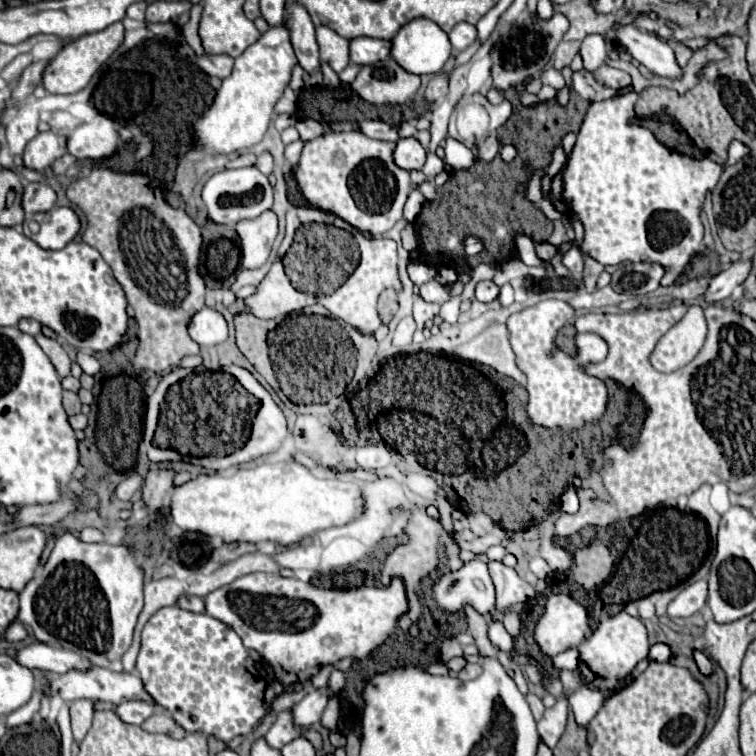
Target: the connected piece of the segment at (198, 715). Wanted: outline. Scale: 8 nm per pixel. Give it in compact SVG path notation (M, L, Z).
M165 606L149 618L141 632L141 650L135 668L145 692L167 710L175 724L185 732L201 732L225 744L237 736L249 736L271 710L271 702L277 696L265 672L257 662L253 662L249 650L229 624L209 616L207 612L195 614L179 606Z

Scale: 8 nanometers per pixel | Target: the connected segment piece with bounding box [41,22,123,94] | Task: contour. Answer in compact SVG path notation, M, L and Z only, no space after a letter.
M115 22L111 26L107 26L101 32L93 32L87 36L81 36L79 40L71 40L63 46L63 50L47 64L45 72L43 72L43 86L49 94L75 94L79 90L83 90L91 76L99 70L99 66L121 46L123 42L123 24Z

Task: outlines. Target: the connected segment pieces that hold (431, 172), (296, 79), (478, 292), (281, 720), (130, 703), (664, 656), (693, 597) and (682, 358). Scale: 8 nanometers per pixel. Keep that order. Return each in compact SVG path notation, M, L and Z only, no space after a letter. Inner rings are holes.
M427 152L427 162L425 162L425 166L421 168L421 172L423 172L425 176L437 176L437 174L441 174L443 170L445 170L443 160L441 160L435 152Z
M299 64L294 66L289 84L293 91L296 93L296 95L298 95L304 89L305 86L303 81L304 74L305 71L301 68Z
M491 280L479 282L477 288L475 288L475 298L479 302L493 302L497 296L499 296L499 286L495 282L491 282Z
M285 710L277 716L277 722L271 726L271 730L265 734L265 740L271 748L275 750L281 750L287 742L295 740L301 736L301 730L297 730L293 724L291 724L291 712Z
M125 700L117 704L113 710L127 724L141 724L155 712L155 708L145 700Z
M655 644L655 646L651 646L651 650L649 650L649 660L655 660L655 662L667 662L669 658L671 658L669 646L665 646L665 644Z
M705 580L693 582L693 584L685 586L685 588L677 594L677 598L671 600L671 604L669 604L669 608L667 608L667 614L669 614L671 618L675 618L675 616L681 616L681 618L691 616L691 614L703 610L705 600L707 600L707 582L705 582Z
M691 306L689 312L683 316L681 322L677 322L655 346L655 350L651 352L651 364L655 370L659 372L675 372L683 366L687 366L703 348L705 344L705 336L707 336L707 320L703 316L703 308L701 306Z

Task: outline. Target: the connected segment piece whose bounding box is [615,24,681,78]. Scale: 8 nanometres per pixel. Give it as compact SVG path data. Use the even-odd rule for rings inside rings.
M635 24L619 26L615 28L615 34L617 34L617 40L627 48L627 52L635 60L647 66L657 76L677 78L681 74L671 46L657 34L639 30Z

